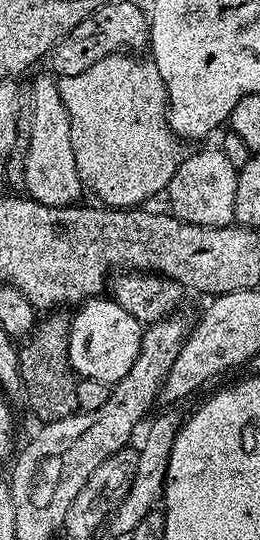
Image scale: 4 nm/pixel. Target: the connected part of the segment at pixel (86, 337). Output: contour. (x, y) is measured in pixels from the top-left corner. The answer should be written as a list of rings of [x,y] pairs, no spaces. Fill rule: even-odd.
[[[95,297],[87,299],[77,308],[78,311],[70,319],[70,340],[68,341],[68,357],[75,376],[83,379],[95,379],[108,384],[116,384],[132,369],[132,361],[140,353],[143,324],[128,313],[128,309],[120,309],[120,305],[112,297]]]

